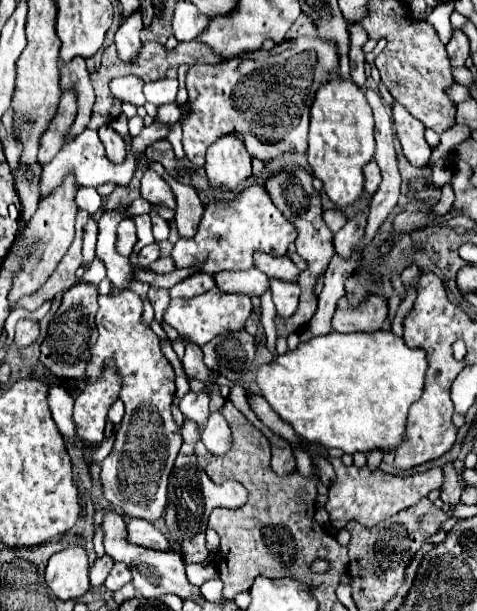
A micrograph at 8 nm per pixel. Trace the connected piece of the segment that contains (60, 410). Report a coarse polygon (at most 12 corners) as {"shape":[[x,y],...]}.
{"shape":[[52,387],[48,403],[52,417],[64,437],[80,445],[72,425],[74,399],[64,387]]}

